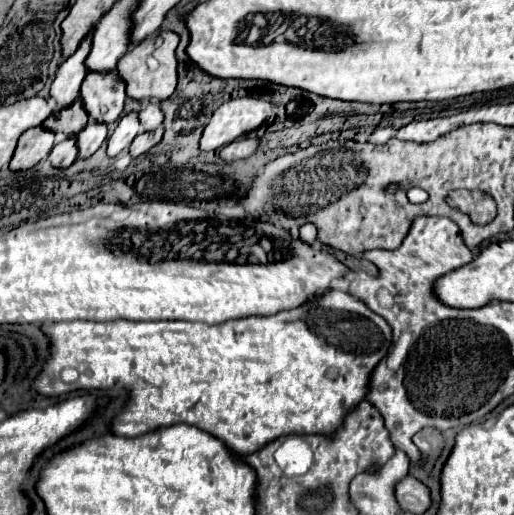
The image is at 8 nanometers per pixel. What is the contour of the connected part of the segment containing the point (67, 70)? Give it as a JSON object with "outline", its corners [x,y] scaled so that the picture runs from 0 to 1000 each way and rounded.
{"outline":[[[177,64],[165,68],[150,99],[134,115],[126,115],[111,134],[111,146],[99,161],[99,188],[111,196],[115,208],[138,204],[154,184],[154,169],[169,146],[165,107],[173,107],[173,76],[181,76]]]}

